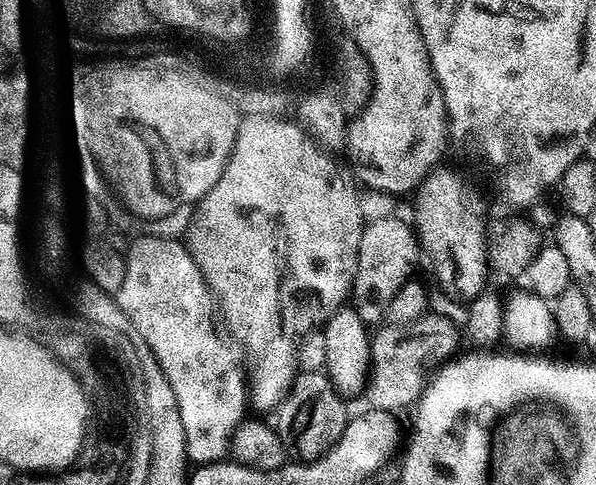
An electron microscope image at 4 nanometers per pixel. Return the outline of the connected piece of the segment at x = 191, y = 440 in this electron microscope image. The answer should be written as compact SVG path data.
M196 259L192 262L133 262L133 266L127 266L123 288L115 296L117 305L125 318L131 320L135 332L139 332L143 340L147 340L147 348L151 348L163 376L167 376L167 384L171 384L171 392L175 392L179 417L183 420L187 456L193 464L222 461L230 453L234 435L246 421L245 409L251 406L247 366L246 363L245 366L241 363L242 351L228 346L221 339L221 334L217 331L218 315L215 313L214 303L213 306L209 303L214 298Z

